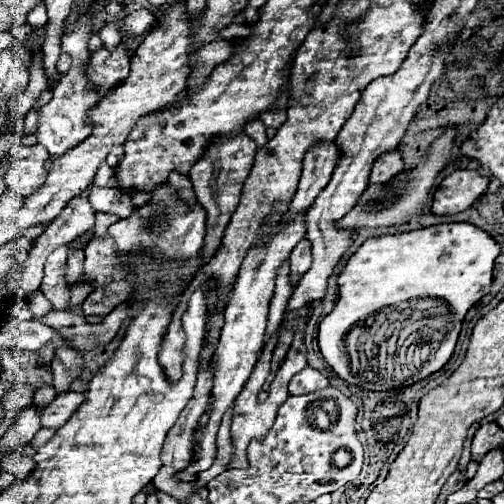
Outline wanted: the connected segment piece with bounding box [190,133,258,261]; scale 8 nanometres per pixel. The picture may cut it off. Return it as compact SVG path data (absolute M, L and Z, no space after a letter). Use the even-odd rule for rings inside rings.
M239 133L234 137L222 137L210 145L206 155L190 171L190 181L194 185L196 199L202 205L202 209L206 211L204 261L210 261L220 247L220 241L224 237L224 229L226 229L232 213L238 207L242 185L244 185L244 181L246 181L246 177L254 165L257 151L256 143L245 133Z

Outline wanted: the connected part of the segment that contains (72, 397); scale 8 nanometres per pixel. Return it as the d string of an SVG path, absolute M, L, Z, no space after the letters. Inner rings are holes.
M62 393L58 395L48 407L38 409L40 411L40 421L42 427L50 427L50 429L60 429L76 411L78 407L84 403L84 395L82 393Z

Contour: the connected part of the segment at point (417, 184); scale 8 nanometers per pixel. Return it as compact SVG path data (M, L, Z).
M446 129L446 133L442 137L438 137L438 141L434 141L426 161L422 161L422 165L418 165L418 169L402 171L398 177L394 177L386 185L368 185L368 189L362 193L358 205L340 221L340 227L350 229L350 231L368 229L368 227L376 229L376 227L390 227L390 225L406 223L408 219L416 217L428 199L428 191L434 185L436 175L450 159L452 141L454 141L454 129Z

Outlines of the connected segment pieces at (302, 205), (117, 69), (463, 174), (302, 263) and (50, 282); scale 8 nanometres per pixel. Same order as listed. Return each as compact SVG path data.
M334 143L318 145L306 153L302 179L300 179L298 191L290 203L286 219L304 215L314 205L314 199L328 185L328 181L332 177L332 171L336 165L334 157L338 157L338 145L334 145Z
M120 43L116 49L108 51L100 47L90 61L90 81L96 85L100 93L108 93L112 85L120 83L130 73L130 57L124 43Z
M454 171L438 185L430 211L434 215L454 215L466 211L486 191L486 187L488 177L482 177L478 171Z
M302 241L300 245L296 245L296 249L290 255L290 265L292 265L292 277L290 277L290 285L296 285L300 281L300 277L310 269L312 265L312 253L310 253L310 243Z
M58 247L46 261L46 275L42 279L42 293L54 305L54 309L68 309L70 305L70 283L66 281L68 249Z

